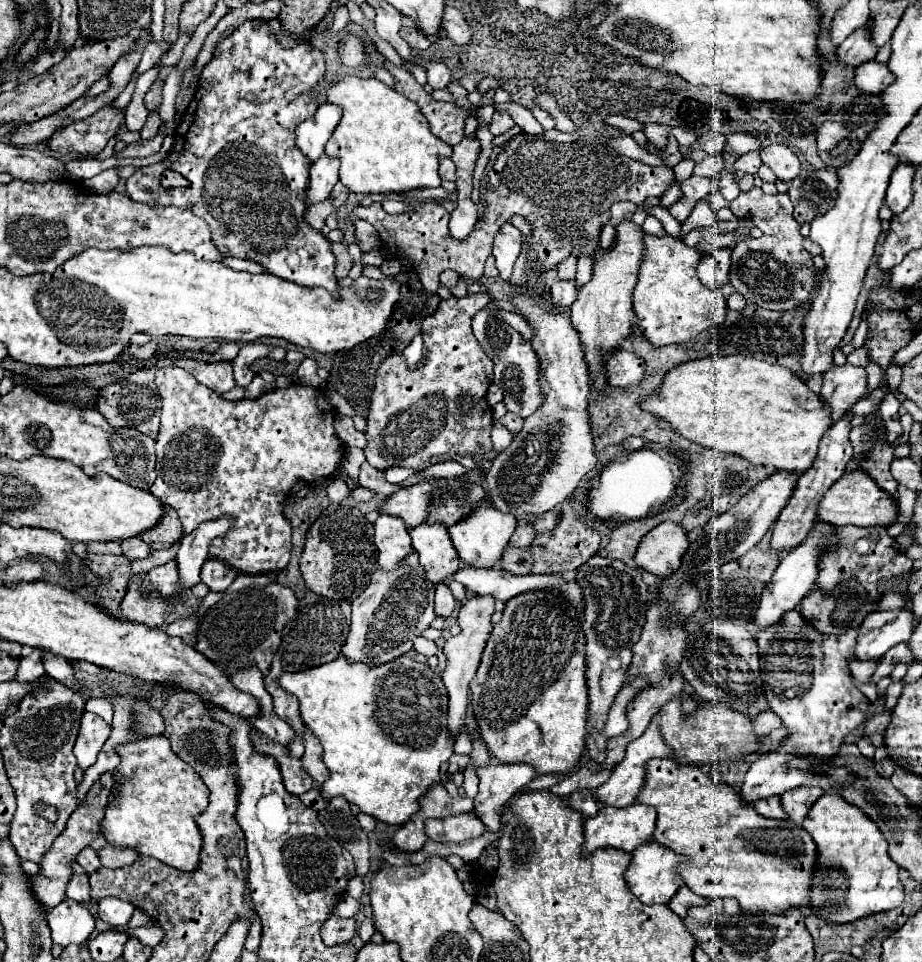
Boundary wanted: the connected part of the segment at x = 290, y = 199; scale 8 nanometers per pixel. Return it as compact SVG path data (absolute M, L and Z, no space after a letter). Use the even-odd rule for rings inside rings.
M255 20L243 22L235 32L231 32L227 38L223 38L223 40L217 42L213 58L203 66L195 98L191 100L189 108L179 118L179 126L177 126L175 136L173 136L175 142L173 142L171 152L167 154L167 158L161 160L161 162L157 162L157 164L139 168L131 178L127 178L127 194L135 202L143 202L143 204L149 204L149 206L161 206L161 208L163 206L177 206L177 208L187 208L195 216L203 218L211 226L213 242L215 242L215 246L217 246L217 250L221 254L243 258L243 260L251 260L251 262L259 262L267 272L277 274L277 276L281 276L281 278L285 278L289 282L295 282L295 284L305 286L305 288L317 288L317 286L321 286L321 288L327 288L331 292L331 296L341 298L341 286L339 286L339 280L335 278L335 262L337 260L335 260L335 254L331 252L331 242L329 242L329 238L321 230L315 230L305 220L305 210L309 208L309 204L307 204L307 186L309 186L309 168L311 168L311 162L309 162L309 158L295 144L295 128L297 128L297 124L303 122L305 118L309 118L317 110L317 106L319 106L317 100L315 100L315 96L313 96L313 88L317 86L317 82L323 80L323 76L325 76L325 58L323 58L323 52L317 50L315 46L311 46L311 42L301 42L301 44L297 44L293 48L283 48L279 44L279 40L275 38L275 34L271 32L267 20L261 20L259 24ZM165 170L175 170L175 172L183 174L189 180L189 186L185 186L185 188L163 188L161 182L159 182L159 178L161 178L161 174Z

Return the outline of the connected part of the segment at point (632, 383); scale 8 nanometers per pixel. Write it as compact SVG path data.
M623 348L611 352L607 360L607 378L615 388L635 388L645 378L645 362Z

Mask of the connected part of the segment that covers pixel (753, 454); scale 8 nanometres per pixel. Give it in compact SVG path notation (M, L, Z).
M709 356L703 360L679 364L665 376L661 392L655 392L641 406L671 422L671 428L675 428L691 442L703 444L717 452L737 454L753 464L761 464L767 468L773 466L791 474L803 474L811 468L817 442L833 422L831 408L827 408L825 400L809 390L807 384L789 368L767 364L749 356Z

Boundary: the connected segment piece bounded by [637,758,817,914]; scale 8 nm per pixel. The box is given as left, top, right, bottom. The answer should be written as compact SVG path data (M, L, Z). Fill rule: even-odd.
M671 758L651 760L649 766L647 766L647 780L645 780L645 786L643 786L643 790L639 792L637 802L655 806L655 810L657 810L657 826L655 826L653 838L655 838L657 842L661 842L663 846L669 846L669 848L675 850L677 854L689 856L689 862L683 862L683 864L679 866L679 874L683 876L685 884L687 884L695 894L705 896L705 898L725 898L725 896L735 898L735 900L739 902L739 906L741 906L745 912L749 912L749 914L763 914L763 912L769 912L769 914L783 914L783 912L789 910L789 908L799 908L799 906L803 906L803 904L809 902L809 890L811 890L811 884L809 884L809 870L815 870L813 866L817 864L817 852L815 852L817 848L815 848L815 842L809 844L809 846L805 846L805 844L801 844L801 842L809 842L809 840L813 840L813 838L811 838L807 832L803 832L801 826L795 826L793 822L787 822L787 820L767 820L767 818L763 818L763 816L759 816L747 802L743 802L739 790L735 790L735 788L729 786L729 784L719 784L719 786L713 784L713 782L711 782L711 776L709 776L707 772L703 772L699 766L691 766L691 764L683 766L683 764L677 764L677 762L671 760ZM787 830L793 830L791 842L787 842ZM795 846L797 846L797 856L805 856L805 854L807 854L807 858L803 858L803 860L809 860L809 870L799 870L801 862L791 862L791 858L783 858L783 848L785 848L785 852L787 852L787 848L795 848Z

